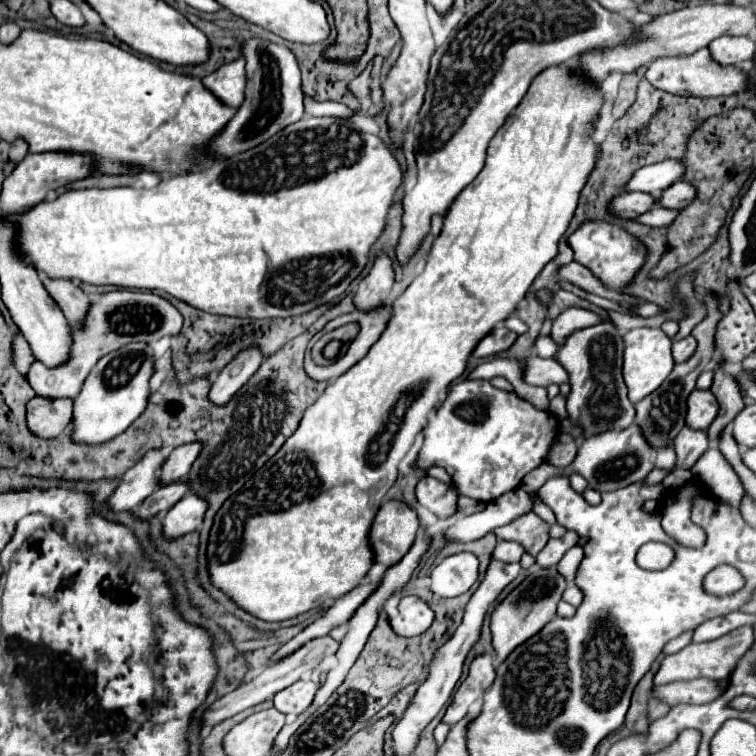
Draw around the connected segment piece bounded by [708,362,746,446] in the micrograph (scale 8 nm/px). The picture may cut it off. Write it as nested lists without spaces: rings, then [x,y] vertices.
[[[716,364],[714,366],[714,382],[710,386],[712,394],[716,396],[718,404],[720,404],[720,412],[714,420],[714,424],[708,428],[708,436],[710,436],[710,444],[716,446],[720,432],[726,428],[726,424],[730,420],[734,420],[734,416],[740,412],[740,408],[744,408],[744,400],[740,396],[740,388],[736,388],[736,374],[734,372],[726,372],[726,364]]]

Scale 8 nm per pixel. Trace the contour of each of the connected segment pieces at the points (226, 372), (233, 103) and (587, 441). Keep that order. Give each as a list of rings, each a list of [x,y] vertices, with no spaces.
[[[244,348],[244,352],[234,356],[216,376],[210,390],[210,400],[214,404],[226,404],[260,368],[262,360],[264,356],[260,356],[260,348]]]
[[[238,58],[230,64],[220,66],[210,76],[202,78],[202,84],[226,106],[238,108],[244,100],[244,84],[246,84],[246,72],[244,72],[244,58]]]
[[[630,424],[624,430],[612,428],[608,432],[584,438],[584,442],[578,448],[578,456],[570,466],[572,472],[582,474],[588,480],[588,486],[598,492],[610,492],[640,482],[648,476],[652,468],[654,468],[654,448],[648,444],[648,440],[644,440],[644,434],[640,432],[638,424]]]

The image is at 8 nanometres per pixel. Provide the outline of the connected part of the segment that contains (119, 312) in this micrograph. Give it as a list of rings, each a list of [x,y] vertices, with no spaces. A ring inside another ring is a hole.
[[[112,290],[102,294],[96,302],[90,304],[88,316],[84,316],[84,328],[72,328],[72,356],[56,368],[48,368],[38,360],[32,362],[28,370],[28,382],[38,396],[48,398],[76,398],[80,388],[94,368],[94,364],[108,352],[122,348],[130,342],[152,344],[162,336],[172,336],[182,330],[180,312],[162,296],[154,292],[136,292],[136,290]]]

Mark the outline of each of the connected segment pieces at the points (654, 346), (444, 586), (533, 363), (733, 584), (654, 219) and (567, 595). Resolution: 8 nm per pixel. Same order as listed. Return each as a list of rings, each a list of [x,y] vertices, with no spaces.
[[[636,328],[624,334],[624,382],[628,386],[628,398],[632,404],[654,392],[670,374],[674,360],[670,352],[670,338],[660,328]]]
[[[472,552],[448,556],[432,570],[430,590],[440,598],[454,598],[464,594],[478,580],[478,558]]]
[[[526,358],[524,362],[524,376],[526,382],[536,386],[550,386],[550,384],[564,384],[568,382],[568,372],[556,362],[556,360],[544,360],[544,358]]]
[[[718,566],[704,578],[704,590],[710,594],[732,594],[744,586],[742,574],[732,566]]]
[[[652,208],[652,212],[644,212],[644,216],[636,216],[636,222],[644,224],[644,226],[652,226],[652,228],[662,228],[668,226],[674,218],[676,218],[678,210],[666,210],[666,208]]]
[[[570,584],[570,586],[566,588],[566,592],[564,592],[562,600],[564,600],[564,602],[568,602],[568,604],[572,604],[572,606],[578,606],[578,604],[582,602],[582,592],[580,592],[574,584]]]

